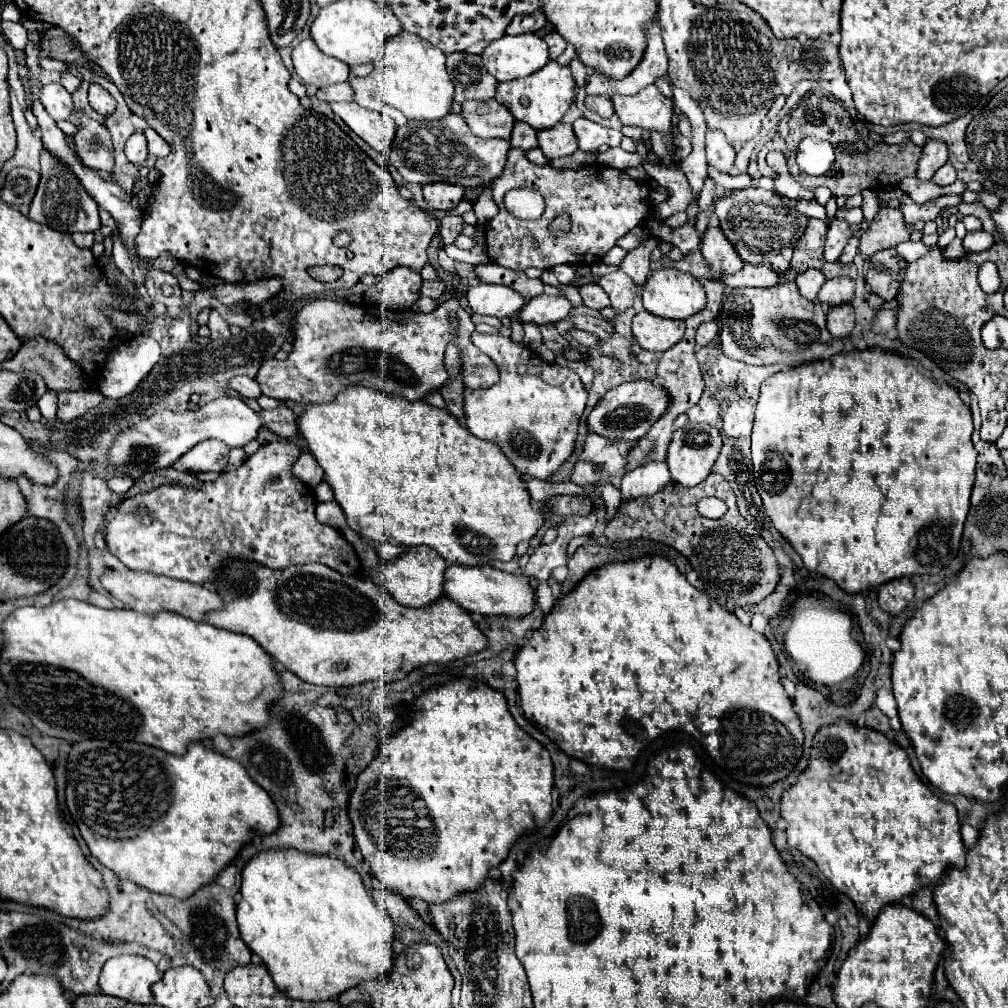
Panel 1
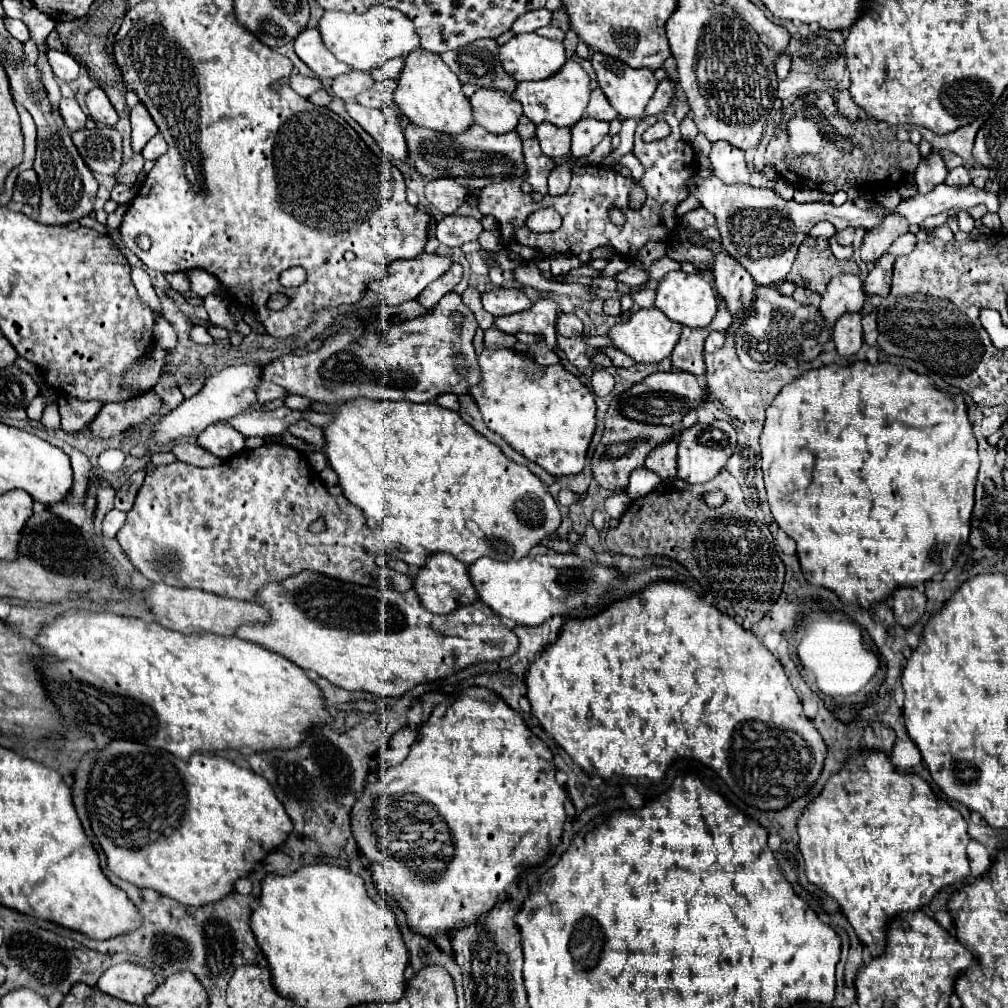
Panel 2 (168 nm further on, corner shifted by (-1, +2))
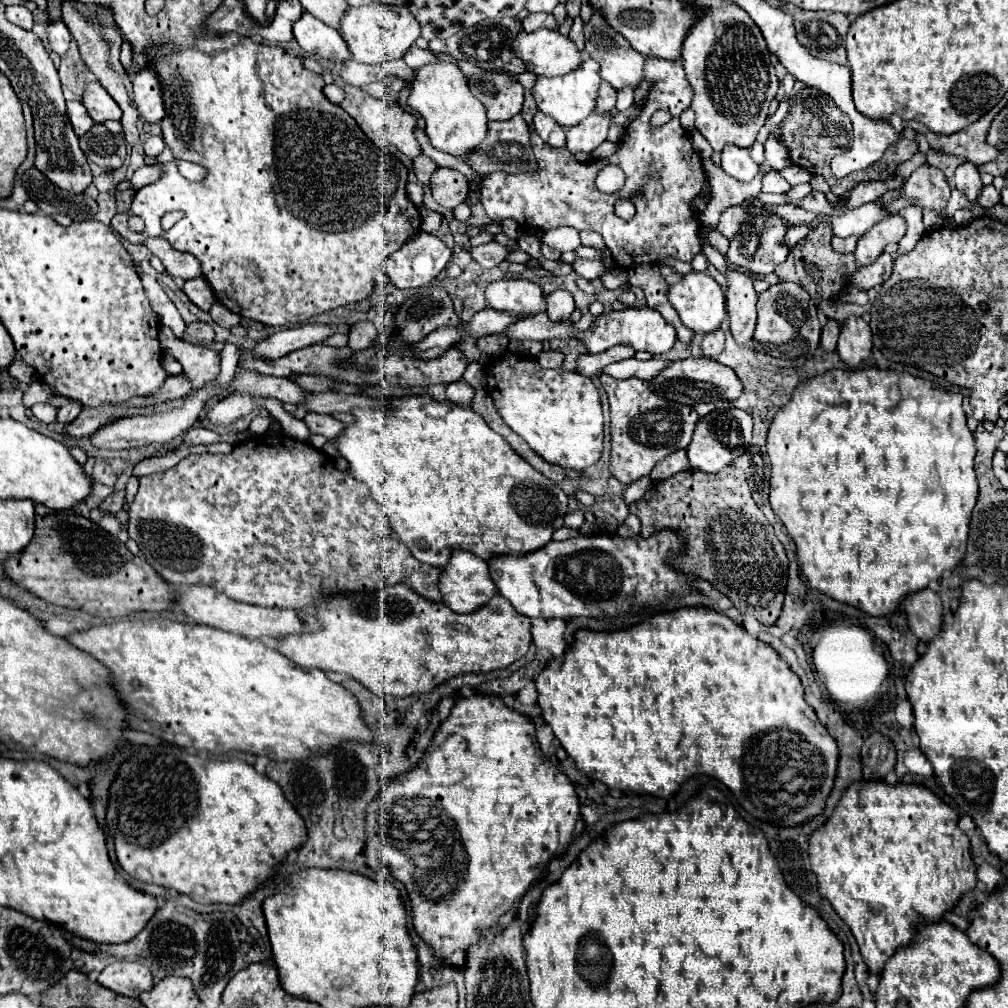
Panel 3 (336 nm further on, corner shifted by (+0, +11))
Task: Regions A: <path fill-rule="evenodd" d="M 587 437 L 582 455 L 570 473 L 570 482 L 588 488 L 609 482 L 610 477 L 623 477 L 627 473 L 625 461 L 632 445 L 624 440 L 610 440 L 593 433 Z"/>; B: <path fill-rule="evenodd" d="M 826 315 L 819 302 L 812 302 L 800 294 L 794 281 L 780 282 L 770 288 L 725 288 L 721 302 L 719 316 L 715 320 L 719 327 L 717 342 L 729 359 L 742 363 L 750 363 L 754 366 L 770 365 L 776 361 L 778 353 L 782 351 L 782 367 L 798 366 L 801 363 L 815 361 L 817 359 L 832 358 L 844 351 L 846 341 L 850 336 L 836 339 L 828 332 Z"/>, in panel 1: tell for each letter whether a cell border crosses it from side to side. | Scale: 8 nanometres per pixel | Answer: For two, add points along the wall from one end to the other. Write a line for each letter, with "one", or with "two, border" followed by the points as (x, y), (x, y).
A: one
B: one

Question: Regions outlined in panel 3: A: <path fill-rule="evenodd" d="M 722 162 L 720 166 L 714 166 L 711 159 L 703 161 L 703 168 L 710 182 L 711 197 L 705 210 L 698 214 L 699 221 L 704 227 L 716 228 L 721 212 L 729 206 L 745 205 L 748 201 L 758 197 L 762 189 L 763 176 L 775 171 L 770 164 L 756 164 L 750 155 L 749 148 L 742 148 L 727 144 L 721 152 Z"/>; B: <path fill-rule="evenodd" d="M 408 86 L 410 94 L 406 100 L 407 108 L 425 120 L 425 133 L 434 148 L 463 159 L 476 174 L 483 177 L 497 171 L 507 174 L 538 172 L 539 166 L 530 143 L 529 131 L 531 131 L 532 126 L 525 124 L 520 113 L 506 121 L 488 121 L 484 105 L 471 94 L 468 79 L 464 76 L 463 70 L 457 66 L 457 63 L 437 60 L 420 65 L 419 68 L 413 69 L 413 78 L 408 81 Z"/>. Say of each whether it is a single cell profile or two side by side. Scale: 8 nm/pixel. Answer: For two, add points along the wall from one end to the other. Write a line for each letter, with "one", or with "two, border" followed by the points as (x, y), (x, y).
A: two, border (759, 164), (757, 173), (749, 181), (742, 181), (728, 174), (721, 165)
B: two, border (489, 121), (486, 124), (483, 140), (462, 158)

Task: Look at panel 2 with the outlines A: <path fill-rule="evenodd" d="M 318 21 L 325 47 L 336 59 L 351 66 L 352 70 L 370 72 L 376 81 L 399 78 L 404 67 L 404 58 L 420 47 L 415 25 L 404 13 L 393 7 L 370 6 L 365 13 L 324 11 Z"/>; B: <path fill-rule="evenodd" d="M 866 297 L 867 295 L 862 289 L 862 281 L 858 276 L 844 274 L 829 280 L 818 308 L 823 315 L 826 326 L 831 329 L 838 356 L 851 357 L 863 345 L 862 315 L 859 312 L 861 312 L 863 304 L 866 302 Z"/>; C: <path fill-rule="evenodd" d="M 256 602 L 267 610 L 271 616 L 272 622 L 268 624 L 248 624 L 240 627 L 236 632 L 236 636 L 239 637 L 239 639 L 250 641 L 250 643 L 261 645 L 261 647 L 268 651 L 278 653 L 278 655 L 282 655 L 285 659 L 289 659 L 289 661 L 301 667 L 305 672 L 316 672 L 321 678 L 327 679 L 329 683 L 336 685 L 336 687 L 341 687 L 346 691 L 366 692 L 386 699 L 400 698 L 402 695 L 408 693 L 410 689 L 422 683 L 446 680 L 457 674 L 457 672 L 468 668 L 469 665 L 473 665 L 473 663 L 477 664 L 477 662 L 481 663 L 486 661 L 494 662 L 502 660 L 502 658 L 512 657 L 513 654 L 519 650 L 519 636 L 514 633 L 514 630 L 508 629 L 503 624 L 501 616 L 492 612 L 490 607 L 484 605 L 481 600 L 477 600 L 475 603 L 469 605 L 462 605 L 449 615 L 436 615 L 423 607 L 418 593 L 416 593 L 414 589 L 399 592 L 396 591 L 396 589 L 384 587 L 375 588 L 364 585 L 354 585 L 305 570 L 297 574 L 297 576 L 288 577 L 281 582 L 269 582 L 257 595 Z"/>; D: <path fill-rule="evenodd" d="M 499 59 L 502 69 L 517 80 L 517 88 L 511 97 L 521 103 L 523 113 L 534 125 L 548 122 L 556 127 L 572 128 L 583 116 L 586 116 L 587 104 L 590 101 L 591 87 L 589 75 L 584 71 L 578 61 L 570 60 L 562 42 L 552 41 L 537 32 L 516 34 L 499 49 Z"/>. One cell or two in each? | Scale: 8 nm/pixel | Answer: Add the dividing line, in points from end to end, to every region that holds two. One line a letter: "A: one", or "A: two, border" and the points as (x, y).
A: two, border (403, 58), (396, 56), (369, 71)
B: two, border (858, 312), (845, 312), (831, 329)
C: one
D: two, border (569, 59), (551, 76), (518, 83)

